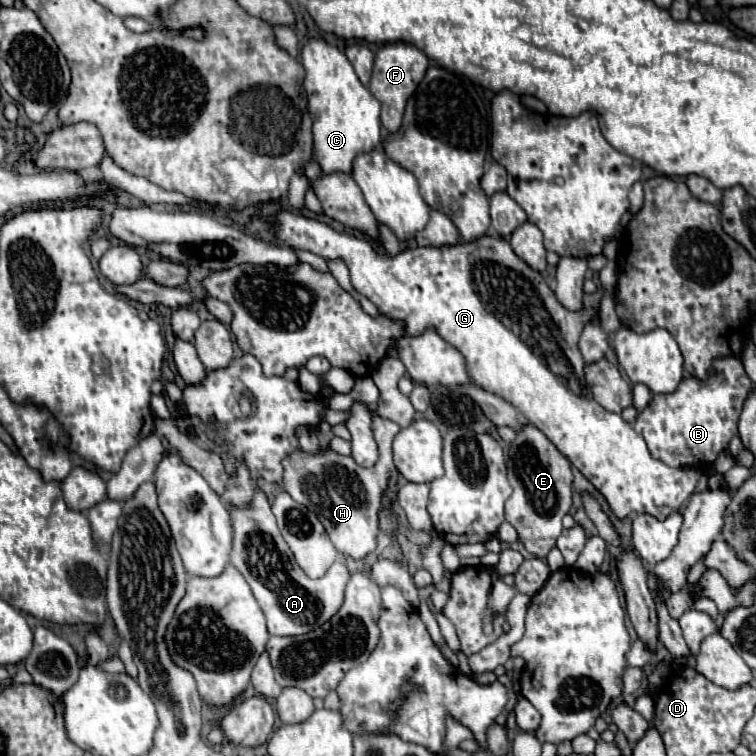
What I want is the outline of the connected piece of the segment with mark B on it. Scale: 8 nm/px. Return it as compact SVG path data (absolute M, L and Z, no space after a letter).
M737 358L713 360L713 369L718 379L710 385L706 384L709 378L703 382L691 376L685 378L675 392L655 394L653 406L647 406L633 424L633 428L645 438L649 452L669 466L703 470L707 464L715 462L717 454L727 448L729 438L737 434L737 420L753 390L753 382Z

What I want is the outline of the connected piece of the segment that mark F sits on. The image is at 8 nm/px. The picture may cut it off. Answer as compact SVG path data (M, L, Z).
M395 42L395 44L385 44L377 54L375 54L375 64L373 64L373 78L369 82L371 94L381 102L381 124L389 132L397 132L401 126L405 104L407 98L415 92L419 82L423 80L425 72L429 68L429 58L413 44L407 42Z

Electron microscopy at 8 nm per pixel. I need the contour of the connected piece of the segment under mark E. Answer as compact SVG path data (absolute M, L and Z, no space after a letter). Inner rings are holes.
M523 424L509 446L507 476L513 494L505 504L505 520L517 530L519 540L535 558L547 558L559 534L563 532L563 516L573 506L573 472L569 460L555 448L551 440L533 424Z

